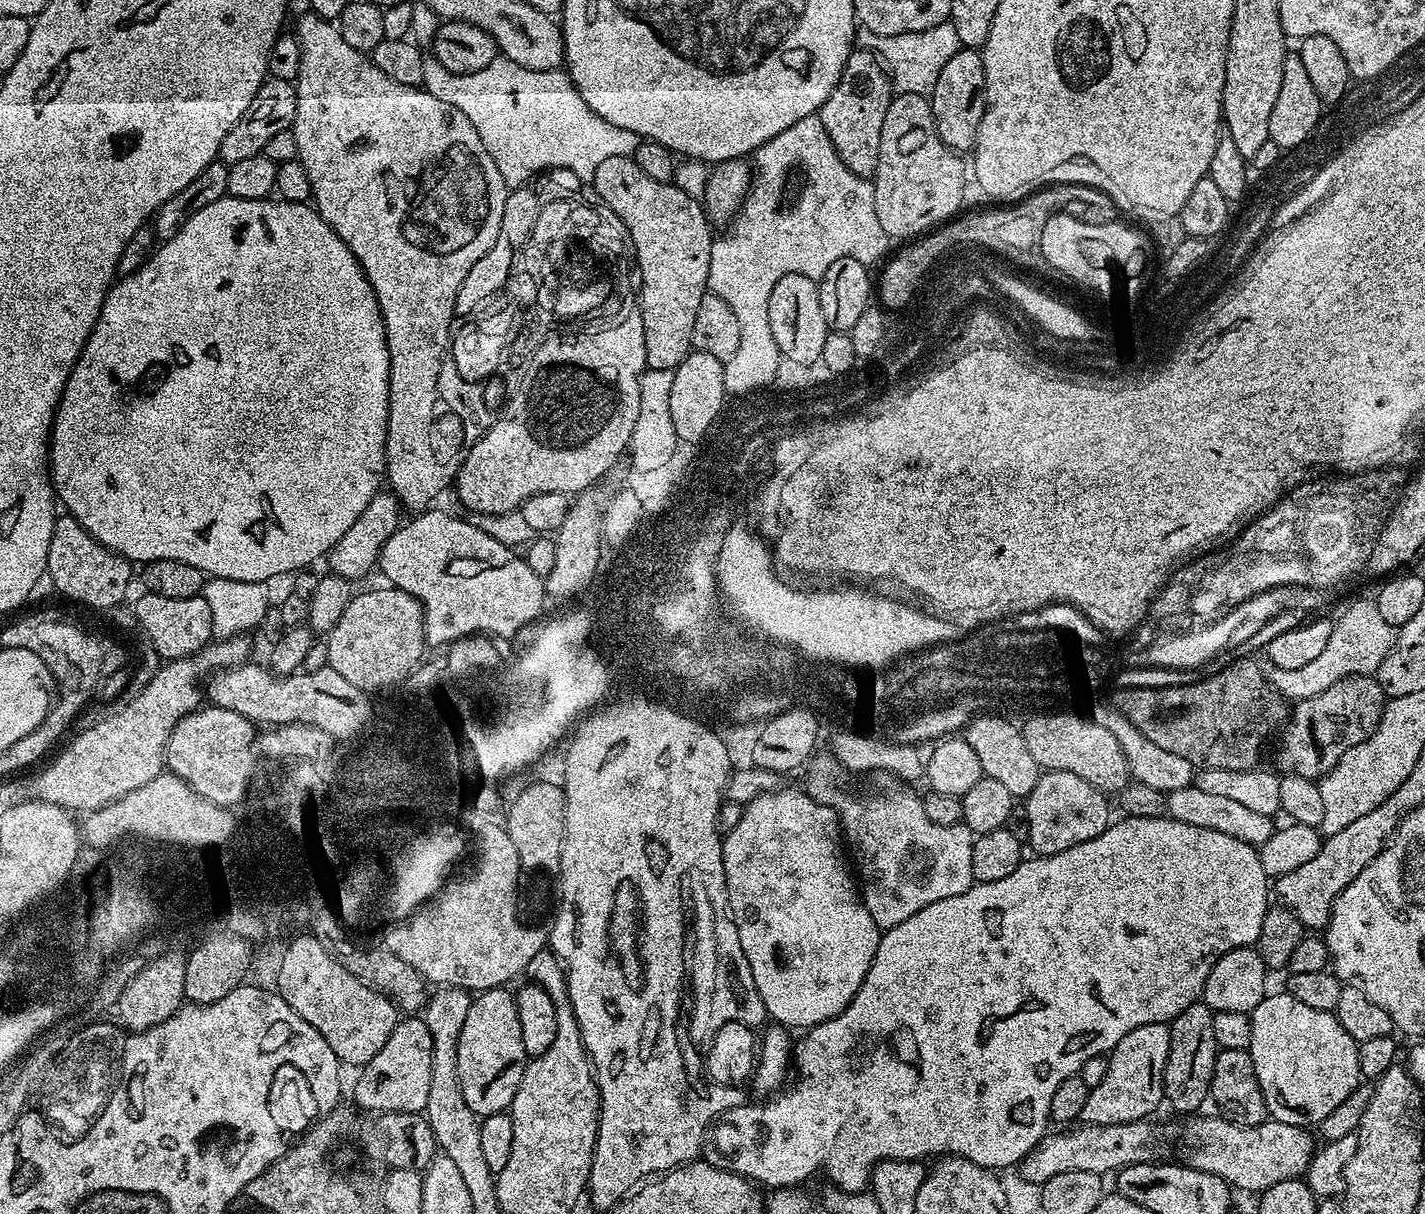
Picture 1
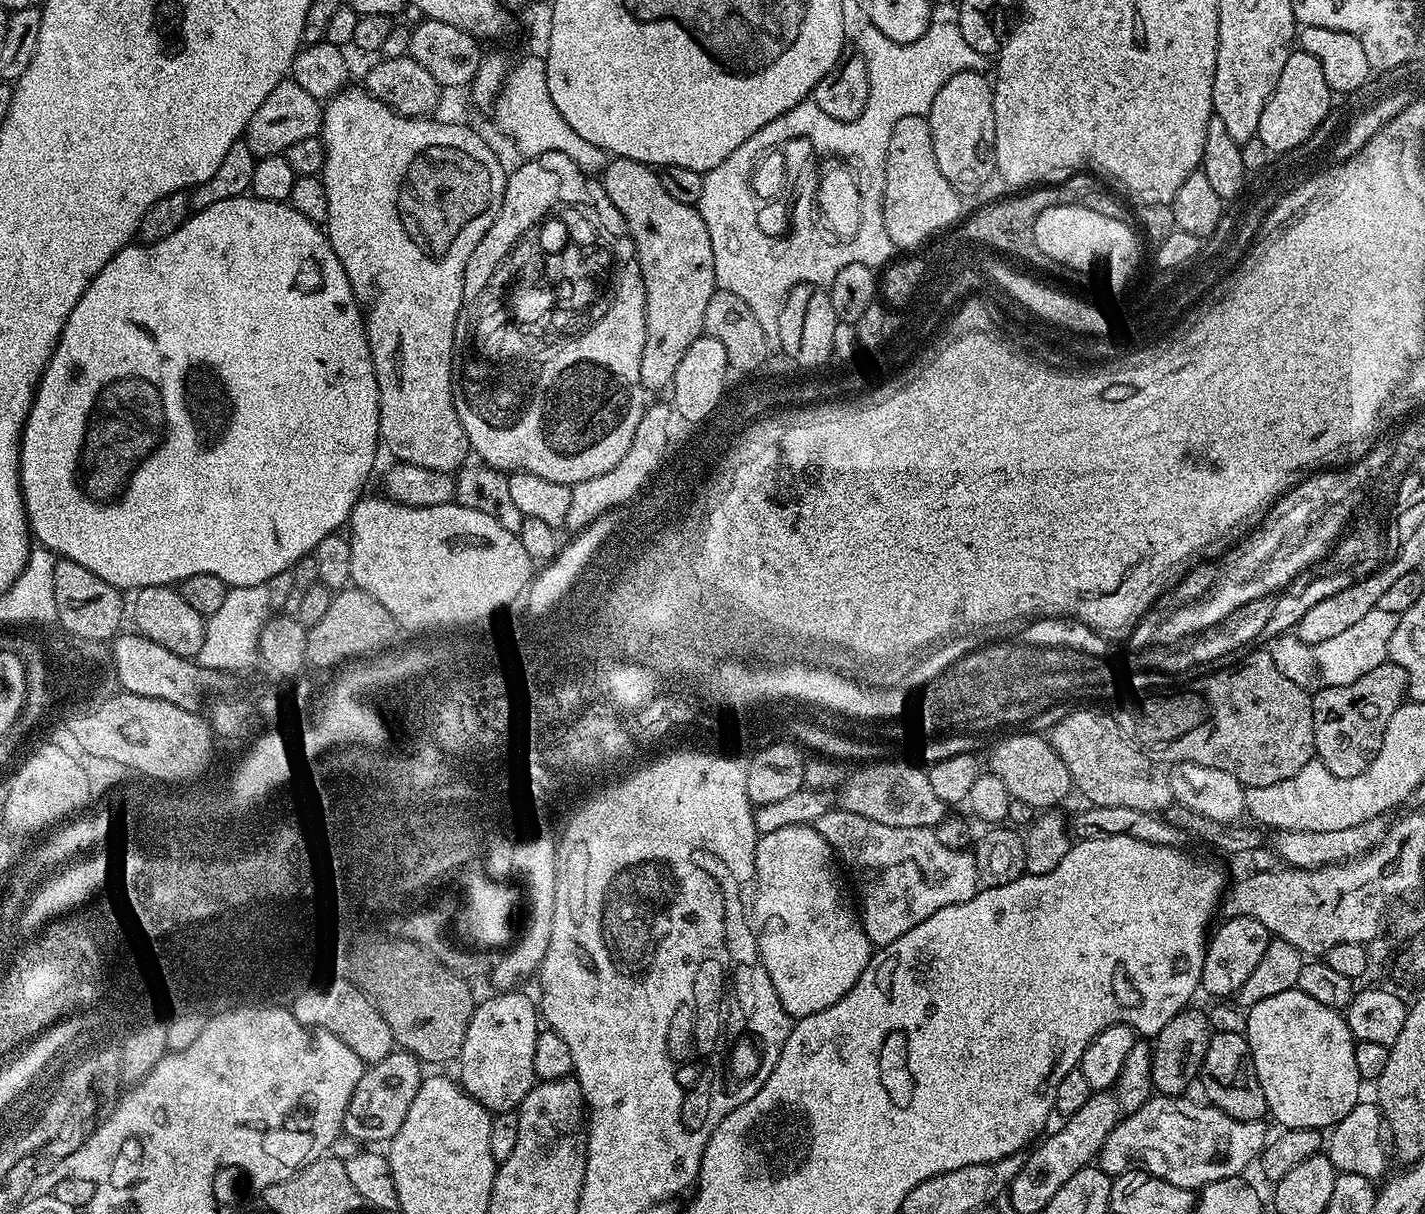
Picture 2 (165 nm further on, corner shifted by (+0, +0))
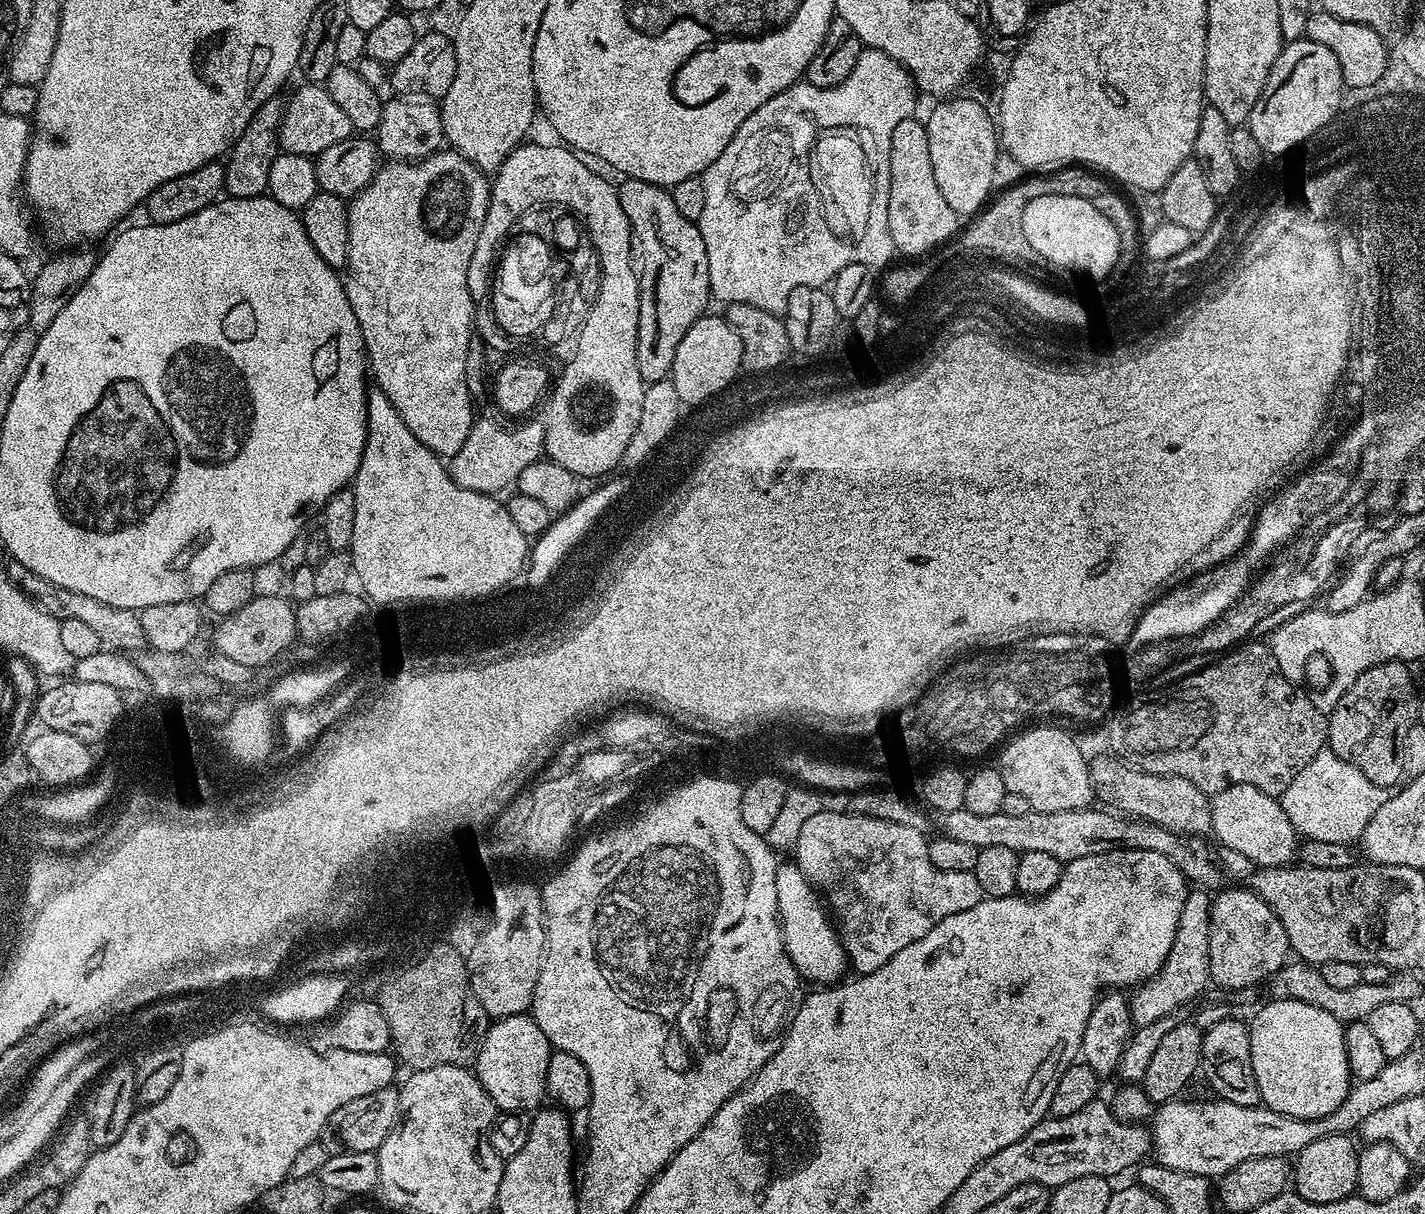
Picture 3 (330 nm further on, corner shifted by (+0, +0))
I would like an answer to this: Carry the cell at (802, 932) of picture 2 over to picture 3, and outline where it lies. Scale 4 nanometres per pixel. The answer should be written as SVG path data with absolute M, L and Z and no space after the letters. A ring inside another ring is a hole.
M795 862L781 863L776 869L776 885L778 886L778 919L780 930L784 934L784 949L788 951L788 957L796 972L805 981L813 980L816 986L832 986L841 979L845 971L849 971L848 956L844 953L844 947L840 945L840 938L829 913L826 911L825 901L821 893L814 890L808 879L802 874L802 870Z

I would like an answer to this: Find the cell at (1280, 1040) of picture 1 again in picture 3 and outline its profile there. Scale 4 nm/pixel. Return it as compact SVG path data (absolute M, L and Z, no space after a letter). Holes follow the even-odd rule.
M1269 999L1250 1020L1250 1054L1263 1107L1294 1118L1322 1118L1346 1098L1350 1087L1345 1025L1318 1006Z

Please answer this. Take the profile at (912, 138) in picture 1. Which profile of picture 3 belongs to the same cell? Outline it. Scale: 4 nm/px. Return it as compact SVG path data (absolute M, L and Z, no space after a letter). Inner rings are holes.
M909 118L898 122L898 127L894 130L894 135L890 137L890 198L888 199L888 221L890 222L890 238L892 239L893 249L897 253L900 252L906 258L920 258L925 254L931 253L933 250L939 249L945 242L951 241L958 232L958 217L954 210L950 210L950 205L946 203L946 198L942 198L942 190L938 190L938 182L934 178L934 166L930 163L930 138L928 137L928 129L923 119Z

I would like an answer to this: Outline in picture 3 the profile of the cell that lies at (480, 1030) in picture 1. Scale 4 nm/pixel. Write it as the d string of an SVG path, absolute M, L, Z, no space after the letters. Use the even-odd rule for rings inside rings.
M531 1015L507 1016L489 1023L480 1053L476 1055L474 1071L501 1113L532 1114L545 1103L546 1070L553 1051L546 1034L538 1030Z

